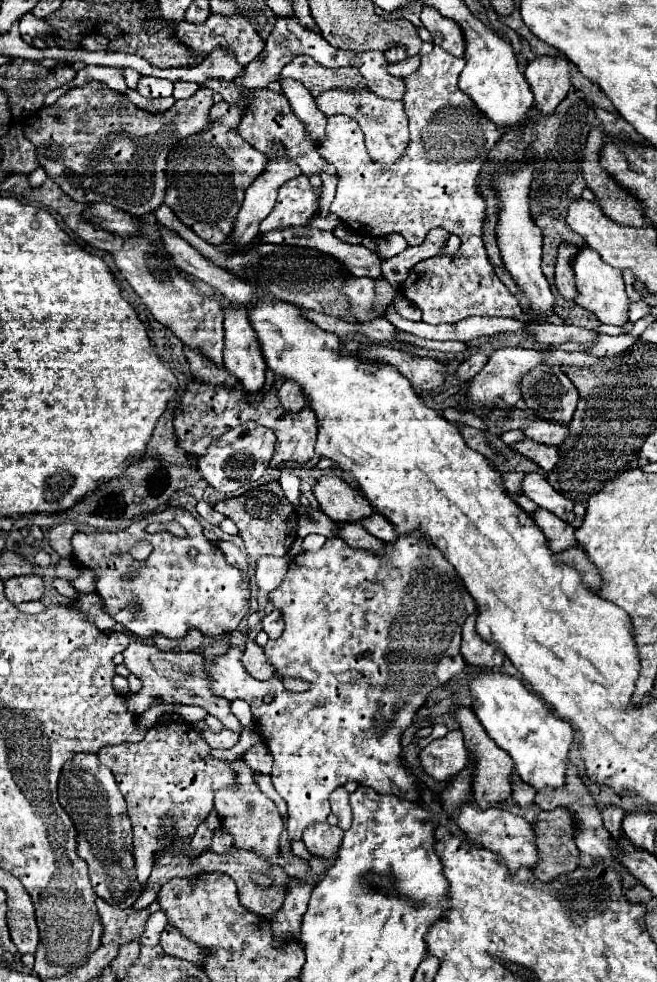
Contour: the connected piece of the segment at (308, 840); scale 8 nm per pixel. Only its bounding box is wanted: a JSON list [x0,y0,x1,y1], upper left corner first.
[303,823,343,859]

